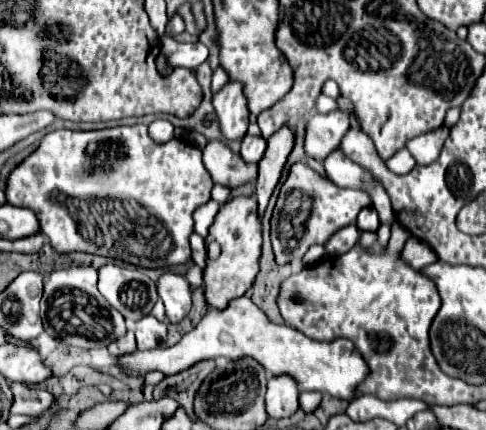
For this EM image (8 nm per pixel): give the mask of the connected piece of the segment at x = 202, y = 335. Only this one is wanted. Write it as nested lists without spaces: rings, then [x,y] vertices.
[[[239,297],[229,303],[223,311],[209,311],[201,323],[183,335],[183,339],[173,347],[161,347],[153,351],[135,351],[133,355],[123,357],[123,369],[129,375],[145,375],[147,371],[161,371],[165,375],[175,375],[193,367],[199,361],[225,357],[237,361],[241,357],[253,357],[269,377],[289,375],[300,391],[330,391],[339,399],[351,399],[355,387],[365,379],[367,367],[361,353],[347,339],[335,339],[331,343],[313,341],[301,331],[271,323],[261,309],[253,305],[249,297]]]

